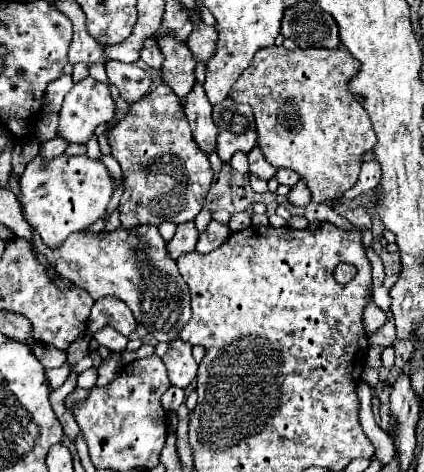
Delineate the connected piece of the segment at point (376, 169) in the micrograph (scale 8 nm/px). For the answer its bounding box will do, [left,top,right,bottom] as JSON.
[336,161,380,203]

